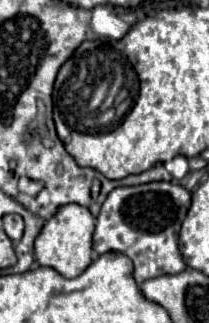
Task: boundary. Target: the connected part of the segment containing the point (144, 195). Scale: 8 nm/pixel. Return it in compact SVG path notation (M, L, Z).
M148 182L140 186L116 188L108 194L106 202L100 208L94 230L94 250L104 252L122 252L134 262L134 278L138 284L144 280L178 274L186 268L180 248L178 248L178 230L190 208L190 192L172 182Z

